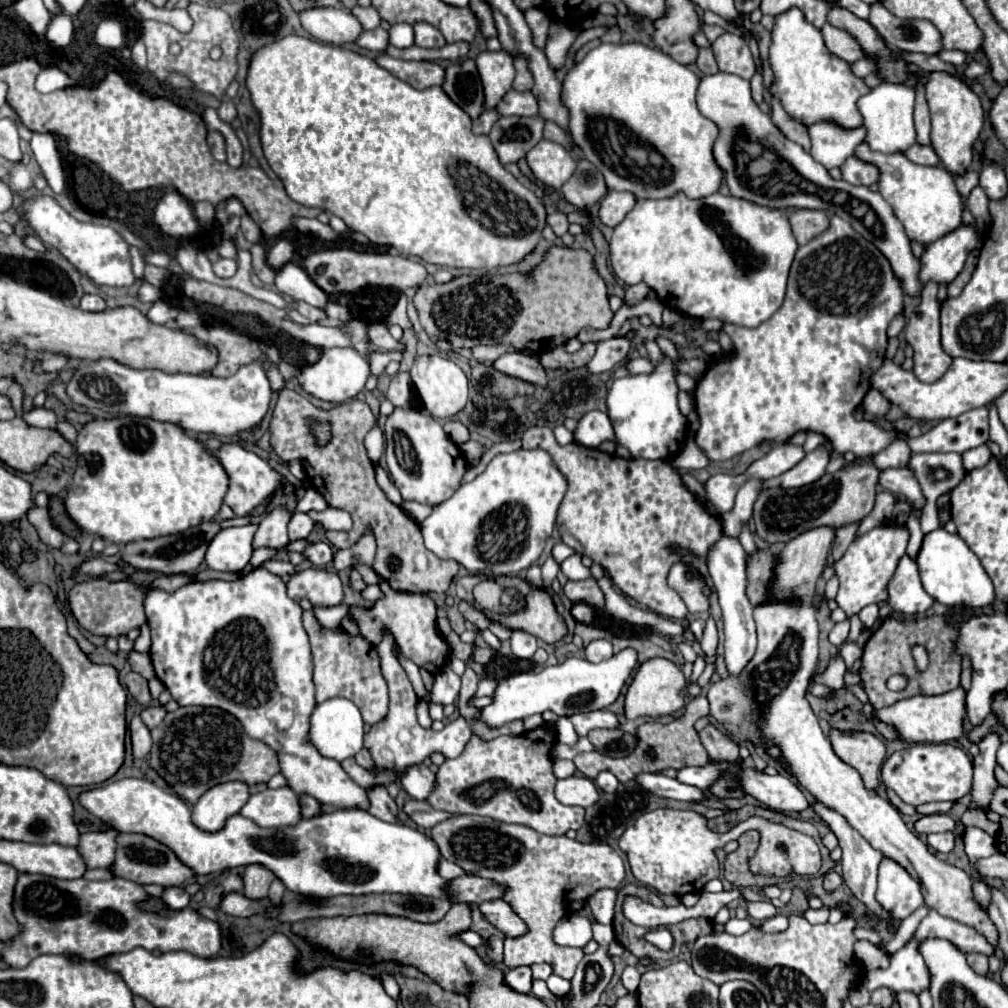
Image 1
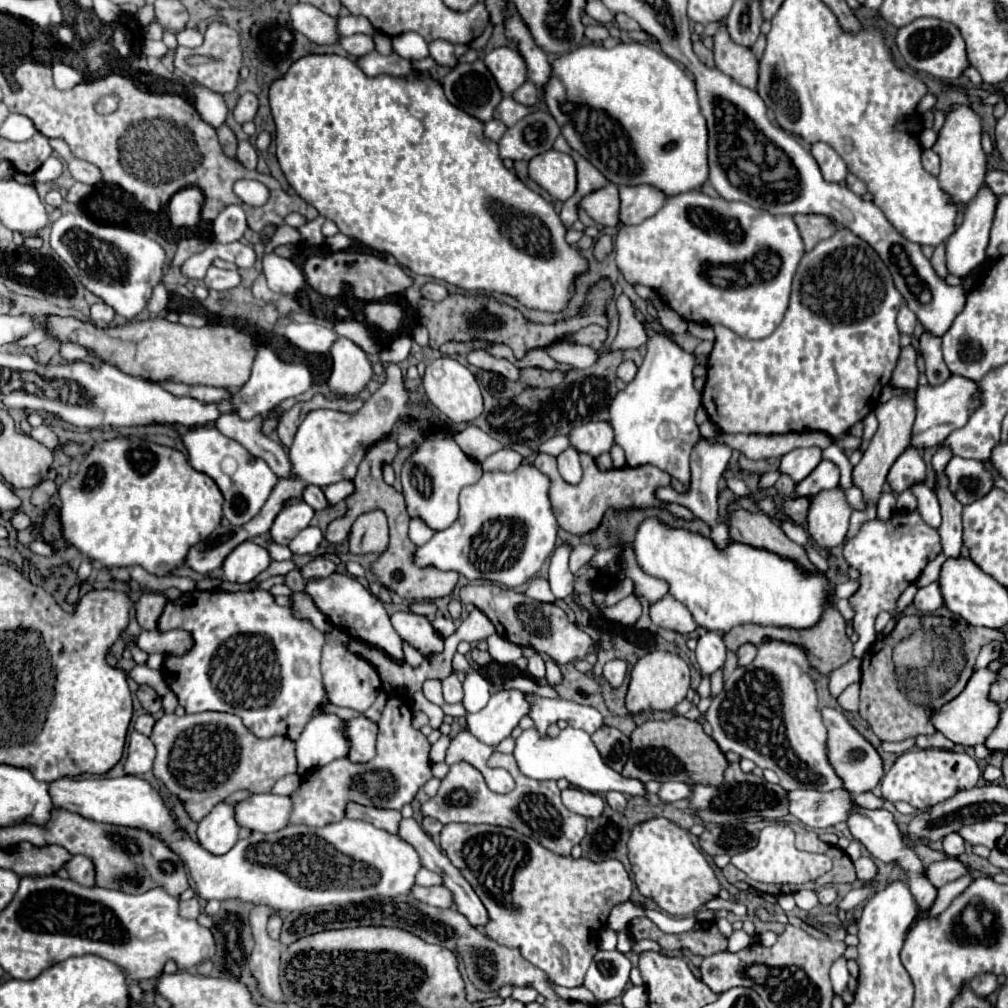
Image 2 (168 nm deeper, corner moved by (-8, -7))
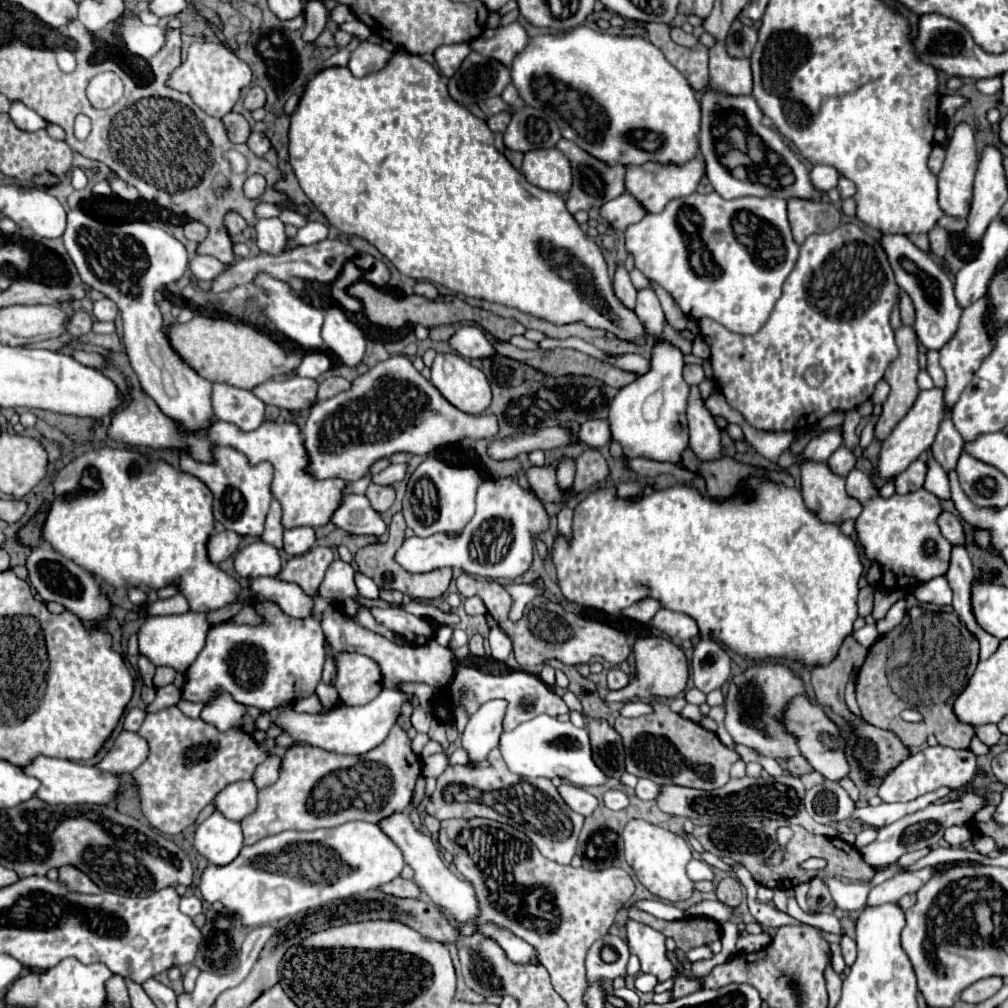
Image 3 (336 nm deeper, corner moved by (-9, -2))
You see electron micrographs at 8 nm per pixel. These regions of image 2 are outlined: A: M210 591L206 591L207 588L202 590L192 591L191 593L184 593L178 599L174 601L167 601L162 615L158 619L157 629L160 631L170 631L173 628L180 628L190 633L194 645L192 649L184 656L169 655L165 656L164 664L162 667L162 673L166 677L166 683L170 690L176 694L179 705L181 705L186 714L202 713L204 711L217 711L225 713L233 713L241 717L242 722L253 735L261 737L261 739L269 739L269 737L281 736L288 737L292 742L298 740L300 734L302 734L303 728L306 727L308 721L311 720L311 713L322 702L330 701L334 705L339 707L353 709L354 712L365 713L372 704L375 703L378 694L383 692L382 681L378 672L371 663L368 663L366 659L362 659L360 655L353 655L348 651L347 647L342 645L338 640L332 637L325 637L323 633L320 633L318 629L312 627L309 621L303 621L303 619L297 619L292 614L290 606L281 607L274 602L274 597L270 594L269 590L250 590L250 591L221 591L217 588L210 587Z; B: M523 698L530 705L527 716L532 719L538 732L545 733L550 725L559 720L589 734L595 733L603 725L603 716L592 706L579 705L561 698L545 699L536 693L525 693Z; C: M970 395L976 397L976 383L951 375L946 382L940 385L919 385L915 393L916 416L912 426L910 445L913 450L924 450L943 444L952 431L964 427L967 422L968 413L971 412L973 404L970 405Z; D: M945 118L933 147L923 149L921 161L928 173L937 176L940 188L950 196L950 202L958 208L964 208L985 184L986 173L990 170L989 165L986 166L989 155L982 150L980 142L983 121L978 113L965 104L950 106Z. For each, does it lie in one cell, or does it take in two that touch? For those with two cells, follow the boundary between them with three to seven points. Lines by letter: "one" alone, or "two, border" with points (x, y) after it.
A: two, border (326, 637), (320, 654), (320, 672), (326, 700)
B: one
C: one
D: two, border (931, 147), (939, 158), (938, 175)

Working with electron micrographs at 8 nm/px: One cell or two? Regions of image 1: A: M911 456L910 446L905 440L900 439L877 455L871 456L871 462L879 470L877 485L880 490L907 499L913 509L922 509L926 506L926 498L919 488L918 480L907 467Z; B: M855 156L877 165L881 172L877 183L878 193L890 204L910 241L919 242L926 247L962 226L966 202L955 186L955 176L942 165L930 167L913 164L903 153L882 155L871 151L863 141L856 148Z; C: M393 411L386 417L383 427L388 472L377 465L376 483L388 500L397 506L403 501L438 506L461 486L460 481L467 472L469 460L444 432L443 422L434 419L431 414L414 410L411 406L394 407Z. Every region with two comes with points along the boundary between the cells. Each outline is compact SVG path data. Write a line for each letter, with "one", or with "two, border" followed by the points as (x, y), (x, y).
A: two, border (906, 467), (886, 467), (879, 471)
B: one
C: two, border (388, 471), (392, 482), (404, 500)

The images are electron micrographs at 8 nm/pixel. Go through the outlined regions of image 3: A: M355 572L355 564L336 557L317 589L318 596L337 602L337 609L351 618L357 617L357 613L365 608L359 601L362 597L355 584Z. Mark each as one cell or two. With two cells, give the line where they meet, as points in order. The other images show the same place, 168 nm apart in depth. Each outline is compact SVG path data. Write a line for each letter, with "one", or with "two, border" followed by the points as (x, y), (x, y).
A: one

